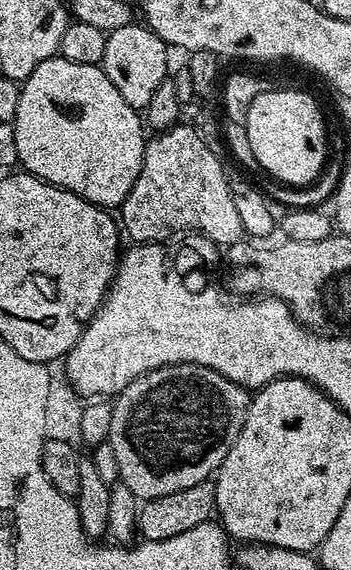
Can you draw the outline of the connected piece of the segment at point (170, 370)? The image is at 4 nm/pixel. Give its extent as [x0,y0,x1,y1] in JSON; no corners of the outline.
[107,364,252,500]

